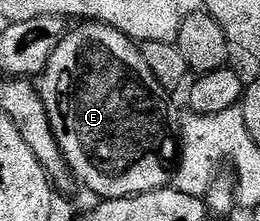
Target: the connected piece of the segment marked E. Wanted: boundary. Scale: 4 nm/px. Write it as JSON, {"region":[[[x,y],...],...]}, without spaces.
{"region":[[[80,22],[75,25],[76,29],[69,31],[65,35],[64,41],[58,46],[46,66],[44,75],[39,77],[38,91],[40,100],[46,106],[46,114],[50,118],[50,126],[53,134],[56,135],[58,146],[66,158],[72,175],[77,181],[80,180],[96,195],[100,200],[114,200],[116,198],[126,198],[127,196],[137,196],[146,194],[150,190],[167,188],[174,180],[174,165],[178,160],[178,136],[174,131],[174,124],[168,119],[172,116],[172,108],[168,105],[166,89],[160,85],[158,78],[150,74],[150,66],[146,66],[146,58],[142,58],[140,44],[130,39],[126,34],[114,30],[108,24],[98,24],[95,22]]]}

